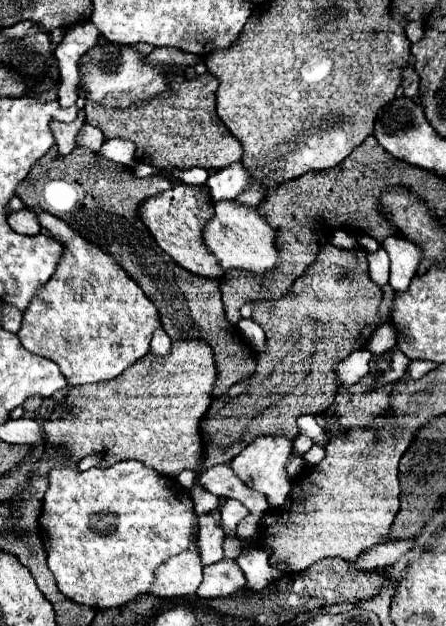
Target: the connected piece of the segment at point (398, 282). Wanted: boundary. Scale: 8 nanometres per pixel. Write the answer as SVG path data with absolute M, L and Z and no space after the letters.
M391 235L383 241L383 249L389 253L391 259L389 285L395 291L405 291L421 263L421 247L409 241L407 237Z

